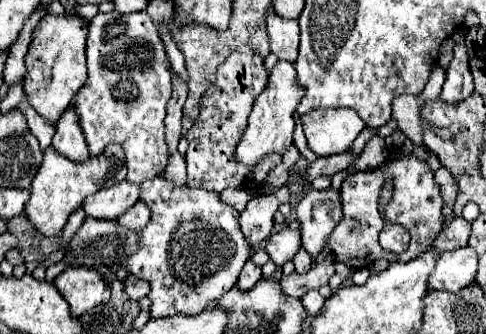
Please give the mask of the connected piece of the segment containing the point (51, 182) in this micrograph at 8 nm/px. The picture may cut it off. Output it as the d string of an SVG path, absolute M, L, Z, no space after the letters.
M49 146L43 152L43 164L31 184L31 198L25 204L27 218L35 224L35 228L41 234L57 236L67 224L69 214L75 212L89 194L101 190L109 180L109 174L115 174L117 170L121 170L121 166L123 164L119 158L107 158L103 152L99 156L89 156L87 162L73 162Z

